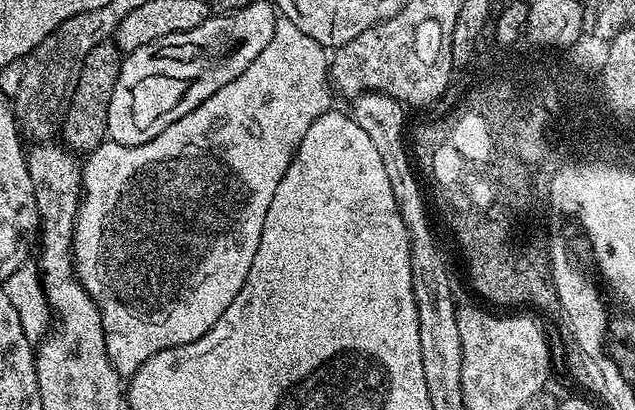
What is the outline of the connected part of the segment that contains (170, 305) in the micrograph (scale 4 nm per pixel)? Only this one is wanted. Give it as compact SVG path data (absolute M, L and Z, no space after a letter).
M285 18L275 19L272 42L260 50L260 58L240 74L228 86L224 86L212 98L208 98L196 110L184 114L172 126L168 126L156 138L144 142L142 146L128 146L124 149L126 156L138 156L145 152L158 152L155 156L146 156L135 164L130 164L122 173L106 172L105 151L95 150L89 153L82 170L82 187L84 197L78 209L78 218L74 221L72 237L72 260L76 265L76 279L85 288L87 295L98 306L102 316L102 329L106 339L106 357L113 362L119 376L133 376L139 366L150 356L164 351L166 348L178 348L181 344L190 344L193 340L205 334L230 304L240 294L244 282L248 278L248 270L252 266L252 258L256 258L256 250L260 246L260 234L264 230L264 218L268 214L268 206L272 206L272 194L276 194L276 186L280 186L280 178L290 165L290 159L297 152L304 134L308 134L308 126L325 112L331 111L330 92L332 84L328 79L328 52L320 42L308 38L292 22Z

